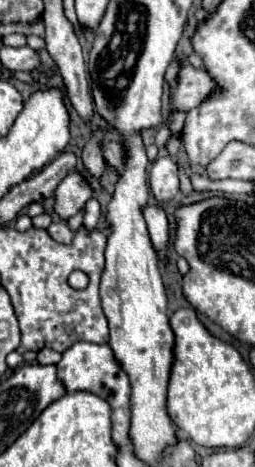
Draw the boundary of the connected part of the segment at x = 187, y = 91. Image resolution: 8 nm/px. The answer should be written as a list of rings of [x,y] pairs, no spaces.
[[[177,59],[177,63],[177,87],[171,87],[169,107],[171,111],[189,111],[197,107],[207,95],[211,95],[217,85],[205,69],[195,69],[193,65],[183,63],[181,59]]]

